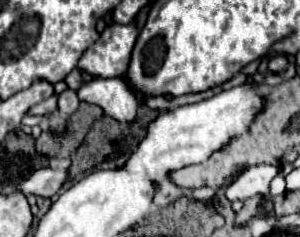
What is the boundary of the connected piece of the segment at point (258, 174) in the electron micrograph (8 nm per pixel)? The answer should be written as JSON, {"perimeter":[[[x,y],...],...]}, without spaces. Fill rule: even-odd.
{"perimeter":[[[252,165],[242,171],[238,179],[226,189],[226,197],[230,201],[246,201],[254,195],[266,195],[272,177],[280,171],[278,165]]]}

